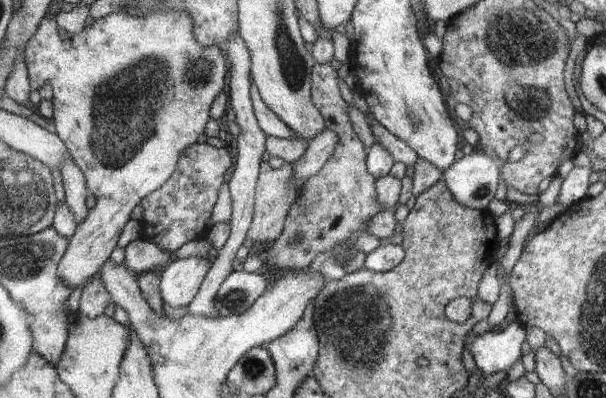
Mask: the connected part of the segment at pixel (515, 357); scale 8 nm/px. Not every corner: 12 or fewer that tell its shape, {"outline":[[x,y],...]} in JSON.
{"outline":[[517,321],[466,339],[486,376],[509,371],[523,356]]}

